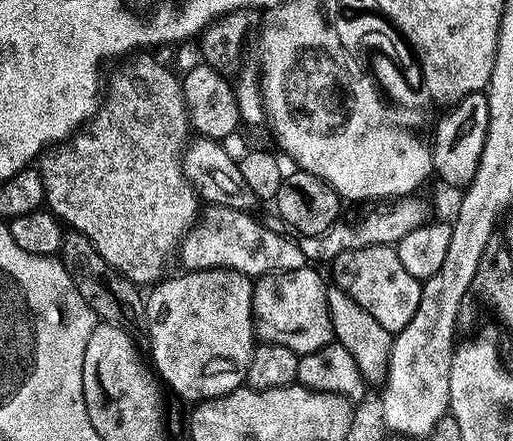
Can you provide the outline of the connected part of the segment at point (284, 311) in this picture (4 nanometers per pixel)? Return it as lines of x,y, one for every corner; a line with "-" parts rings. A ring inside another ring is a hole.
308,265
292,271
272,271
270,275
260,275
254,280
251,293
251,314
255,321
255,334
264,344
284,346
298,356
313,353
326,343
332,342
331,314
327,300
328,284
318,275
314,266

